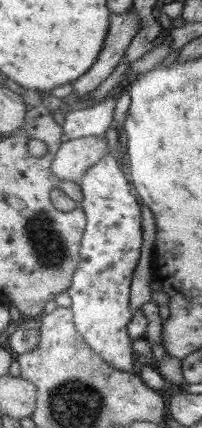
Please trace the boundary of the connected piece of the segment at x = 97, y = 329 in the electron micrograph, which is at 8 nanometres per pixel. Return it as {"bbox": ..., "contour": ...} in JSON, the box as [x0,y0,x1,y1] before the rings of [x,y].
{"bbox":[66,153,143,373],"contour":[[[107,153],[99,162],[83,173],[78,185],[81,190],[86,228],[81,239],[80,260],[71,286],[66,293],[71,297],[74,328],[87,346],[107,364],[134,373],[133,347],[127,325],[134,314],[129,307],[130,286],[134,268],[143,245],[141,206],[131,194],[131,186],[123,175],[117,157]]]}

